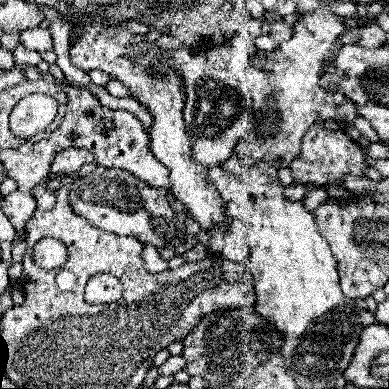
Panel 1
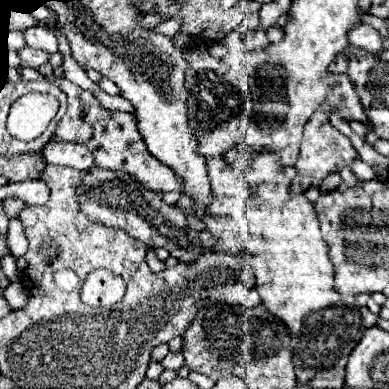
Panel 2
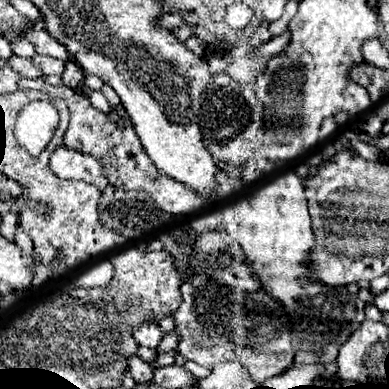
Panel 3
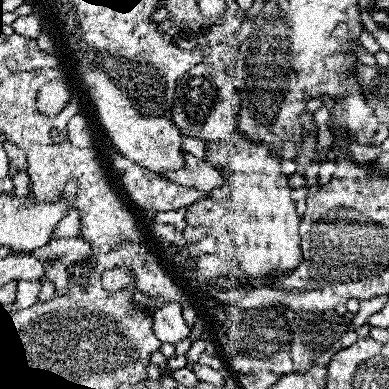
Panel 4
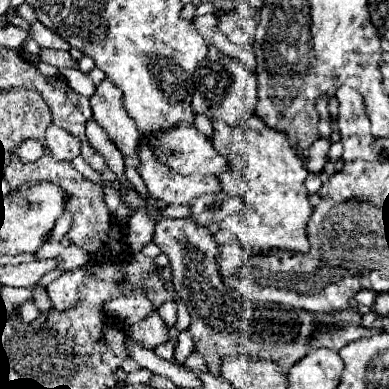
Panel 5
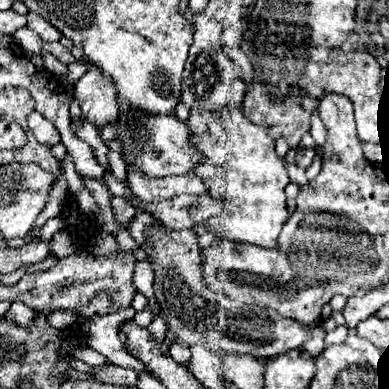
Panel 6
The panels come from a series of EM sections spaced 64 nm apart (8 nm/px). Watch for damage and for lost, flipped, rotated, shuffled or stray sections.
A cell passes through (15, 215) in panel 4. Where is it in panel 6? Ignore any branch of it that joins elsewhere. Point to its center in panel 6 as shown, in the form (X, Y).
(14, 195)

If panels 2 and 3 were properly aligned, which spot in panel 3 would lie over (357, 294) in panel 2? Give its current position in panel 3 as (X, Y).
(350, 282)

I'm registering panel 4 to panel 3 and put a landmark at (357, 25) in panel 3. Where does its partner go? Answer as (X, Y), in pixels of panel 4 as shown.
(338, 20)

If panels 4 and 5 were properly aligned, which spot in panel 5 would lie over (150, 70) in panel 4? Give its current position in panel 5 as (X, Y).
(170, 59)

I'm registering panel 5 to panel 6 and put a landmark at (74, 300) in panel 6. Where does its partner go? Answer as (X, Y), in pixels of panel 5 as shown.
(100, 307)

